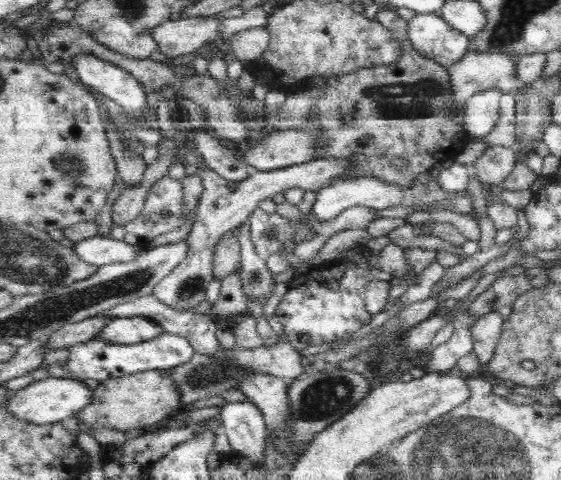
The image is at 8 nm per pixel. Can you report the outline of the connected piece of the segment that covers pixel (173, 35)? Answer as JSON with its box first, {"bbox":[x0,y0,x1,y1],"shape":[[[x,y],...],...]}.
{"bbox":[151,17,224,58],"shape":[[[184,17],[168,20],[151,31],[158,50],[168,58],[198,54],[207,43],[221,37],[219,23],[224,17]]]}

